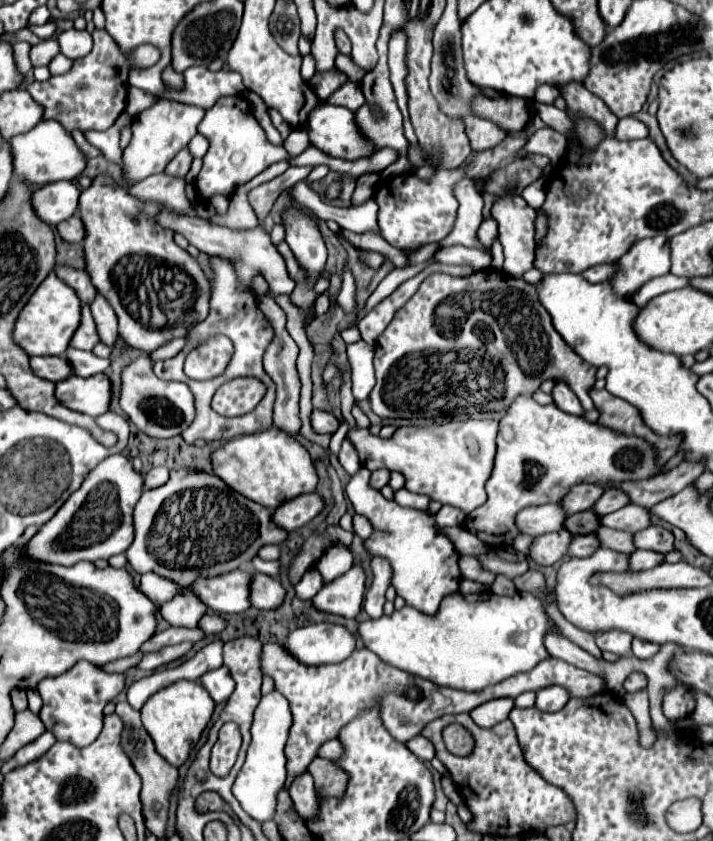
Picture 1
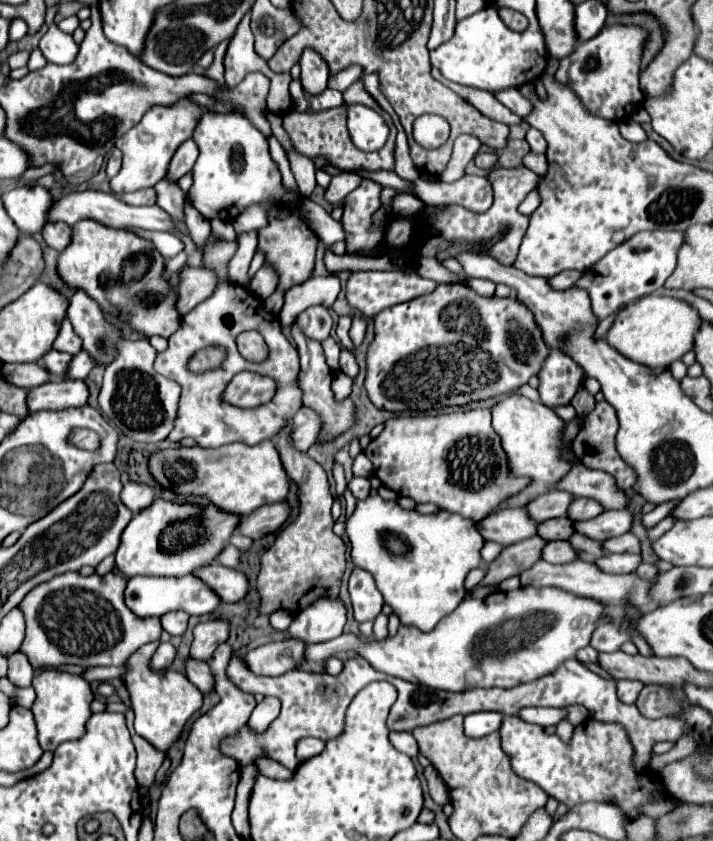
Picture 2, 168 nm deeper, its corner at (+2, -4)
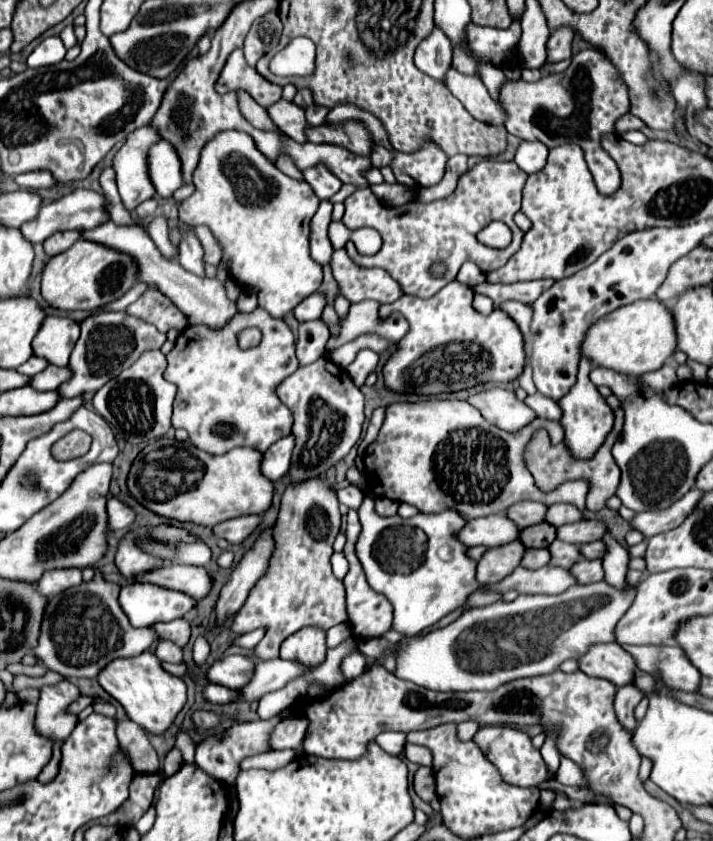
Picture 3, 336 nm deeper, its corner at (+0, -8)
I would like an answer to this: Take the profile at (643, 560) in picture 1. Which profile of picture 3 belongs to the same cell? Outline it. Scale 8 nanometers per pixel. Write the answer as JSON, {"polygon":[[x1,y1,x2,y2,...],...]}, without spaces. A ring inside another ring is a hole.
{"polygon":[[580,560,578,564,574,564,570,568,570,572,574,572,576,580,580,584,594,584,594,582,602,582,604,580,604,568,602,568,602,560]]}

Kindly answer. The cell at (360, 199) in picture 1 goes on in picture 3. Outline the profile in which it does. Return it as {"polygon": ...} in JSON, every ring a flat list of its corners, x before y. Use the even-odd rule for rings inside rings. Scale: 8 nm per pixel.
{"polygon":[[484,160,462,176,452,196,428,204,412,201,400,208,382,204,370,188,358,188,352,196,344,200,344,224,350,230,358,230,362,226,378,230,382,236,382,248,374,256,364,256,356,250,352,242,348,242,346,252,360,266,384,268,406,294,430,298,456,278,460,266,466,260,476,262,480,270,488,274,496,268,502,268,518,252,524,232,516,226,514,214,520,210,526,178,528,174,522,172,514,162],[492,220,502,220,512,230,512,244,504,250,490,248,476,238,476,234],[440,262,446,266,446,272,442,276,432,276,430,268]]}

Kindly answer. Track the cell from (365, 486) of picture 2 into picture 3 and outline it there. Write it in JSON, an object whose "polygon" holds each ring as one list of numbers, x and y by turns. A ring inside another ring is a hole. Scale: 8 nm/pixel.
{"polygon":[[344,486,344,488,338,490,338,500,342,504,346,504,348,508,356,510,364,500,364,492,360,488,356,488,356,486]]}

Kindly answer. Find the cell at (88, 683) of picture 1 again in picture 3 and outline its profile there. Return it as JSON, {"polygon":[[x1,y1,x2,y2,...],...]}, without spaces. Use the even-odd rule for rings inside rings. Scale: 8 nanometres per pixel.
{"polygon":[[58,682,52,686,40,688,40,700,38,700,38,712,36,712,36,732,40,736,46,736,52,742,66,740,78,724,78,714,72,714,68,710,70,704,76,702,78,698,80,698,80,690,72,682]]}

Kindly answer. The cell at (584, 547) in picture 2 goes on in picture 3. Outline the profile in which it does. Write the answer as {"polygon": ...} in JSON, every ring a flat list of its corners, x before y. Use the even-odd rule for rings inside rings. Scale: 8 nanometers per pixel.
{"polygon":[[556,540,556,544,550,546,550,552,554,554,554,560,550,560,550,564,558,564,558,566,564,566,564,568,570,568,578,560,582,560,582,554,580,554,578,546,566,544,562,540]]}

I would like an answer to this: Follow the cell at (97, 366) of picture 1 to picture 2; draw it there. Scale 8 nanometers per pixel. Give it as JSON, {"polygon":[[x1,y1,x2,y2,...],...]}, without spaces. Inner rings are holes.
{"polygon":[[48,350,40,360,38,364,42,362,44,368,48,368,48,374,52,380,56,378,66,378,66,368,68,368,68,362,72,360,72,356,64,354,64,352,56,352,56,350]]}

